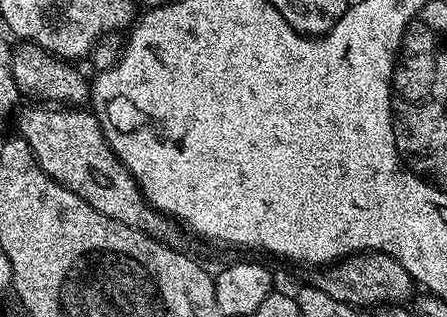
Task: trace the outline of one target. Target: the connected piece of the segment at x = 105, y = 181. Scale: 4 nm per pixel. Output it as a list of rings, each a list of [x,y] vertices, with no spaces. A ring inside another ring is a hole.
[[[28,104],[20,114],[19,137],[32,149],[36,162],[44,174],[74,192],[90,208],[98,208],[102,216],[118,220],[135,230],[141,230],[151,238],[173,248],[179,247],[181,227],[166,214],[155,210],[144,199],[140,186],[132,179],[132,173],[120,163],[116,153],[105,140],[100,121],[88,108],[73,108],[63,104]]]

